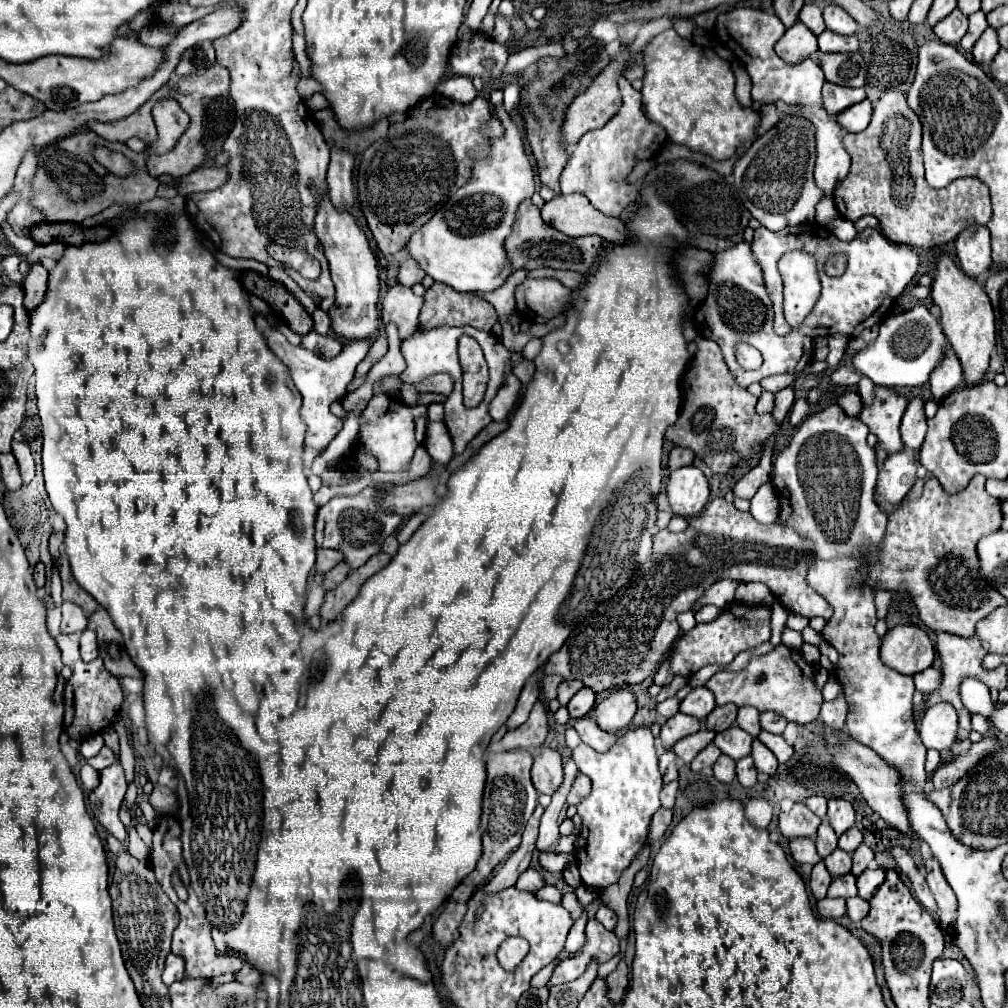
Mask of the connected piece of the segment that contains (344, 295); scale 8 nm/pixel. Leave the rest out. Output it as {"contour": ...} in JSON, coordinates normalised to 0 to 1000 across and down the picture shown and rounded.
{"contour":[[[325,194],[317,200],[313,214],[313,234],[321,244],[321,254],[327,262],[329,280],[333,284],[333,298],[325,311],[328,326],[343,337],[363,337],[375,327],[375,264],[361,230],[353,224],[349,212],[335,210]]]}

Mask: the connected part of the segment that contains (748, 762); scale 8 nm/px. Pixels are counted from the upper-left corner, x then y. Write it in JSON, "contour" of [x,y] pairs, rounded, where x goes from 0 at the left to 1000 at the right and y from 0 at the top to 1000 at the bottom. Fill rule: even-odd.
{"contour":[[[740,750],[740,752],[730,756],[730,772],[740,782],[750,778],[750,762],[748,762],[748,756],[746,756],[746,750]]]}

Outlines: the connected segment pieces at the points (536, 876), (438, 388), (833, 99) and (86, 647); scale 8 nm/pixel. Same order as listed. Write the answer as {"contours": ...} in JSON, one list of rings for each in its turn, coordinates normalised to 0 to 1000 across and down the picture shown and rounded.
{"contours":[[[[524,861],[520,867],[516,867],[514,875],[512,875],[512,881],[516,883],[526,883],[526,885],[534,885],[538,879],[540,879],[540,869],[536,863],[532,861]]],[[[431,371],[427,375],[423,375],[421,379],[415,381],[415,385],[419,389],[431,389],[431,391],[440,391],[444,393],[450,385],[450,377],[446,371]]],[[[819,81],[815,87],[815,105],[821,113],[829,115],[835,109],[843,107],[845,103],[851,103],[859,97],[857,87],[837,87],[831,83],[823,83]]],[[[85,623],[79,631],[79,649],[83,657],[89,657],[97,651],[97,639],[95,639],[95,627],[91,623]]]]}

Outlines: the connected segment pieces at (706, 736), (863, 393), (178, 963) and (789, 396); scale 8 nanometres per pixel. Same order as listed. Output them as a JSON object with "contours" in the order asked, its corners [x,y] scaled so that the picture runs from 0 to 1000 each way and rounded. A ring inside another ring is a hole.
{"contours":[[[[694,724],[694,726],[685,728],[685,730],[677,732],[675,736],[671,736],[667,744],[679,758],[685,758],[690,752],[690,748],[708,734],[708,730],[710,730],[710,726],[706,726],[706,724]]],[[[857,373],[855,377],[853,377],[853,381],[851,381],[851,391],[853,391],[853,395],[855,395],[855,399],[861,403],[861,401],[865,401],[865,397],[867,397],[867,381]]],[[[169,946],[169,948],[165,950],[163,962],[161,962],[161,974],[163,974],[165,978],[169,978],[171,974],[175,974],[175,972],[179,972],[179,970],[183,970],[183,952],[177,950],[177,948],[173,948],[173,946]]],[[[784,383],[778,387],[772,387],[768,391],[768,407],[766,409],[768,409],[770,419],[776,419],[782,413],[786,401],[788,401],[788,387]]]]}

